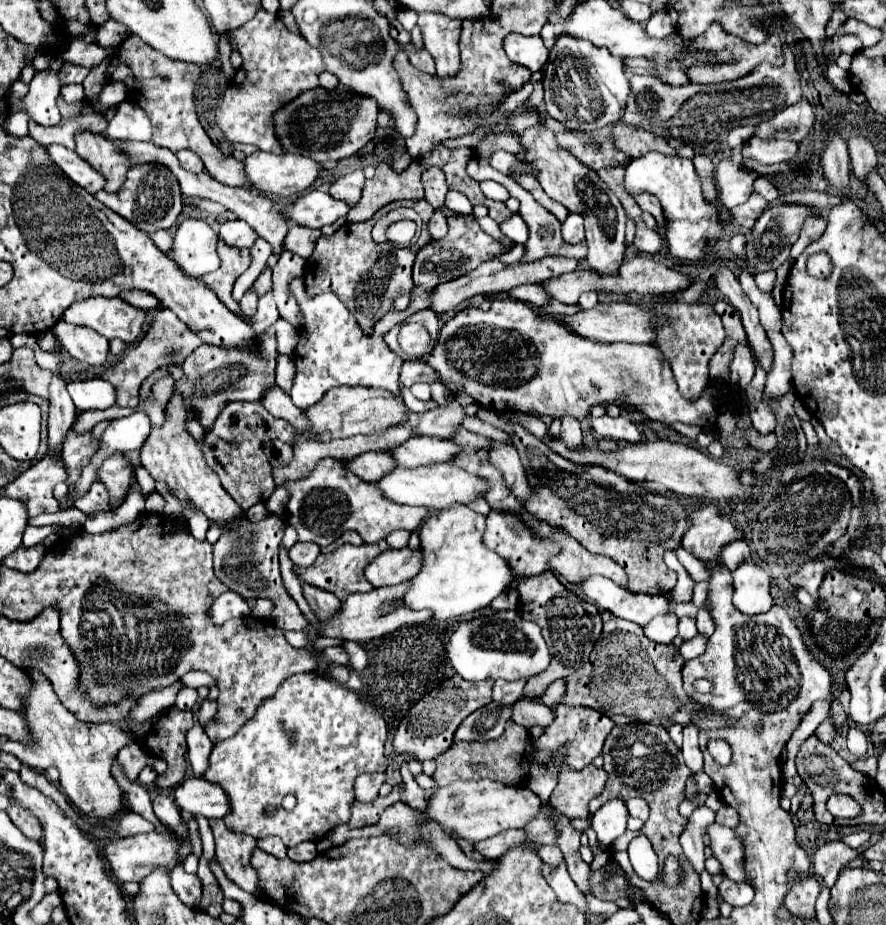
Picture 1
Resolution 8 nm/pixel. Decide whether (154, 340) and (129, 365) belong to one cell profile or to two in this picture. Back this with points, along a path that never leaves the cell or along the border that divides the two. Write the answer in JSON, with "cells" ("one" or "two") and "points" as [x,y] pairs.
{"cells":"one","points":[[139,350]]}

